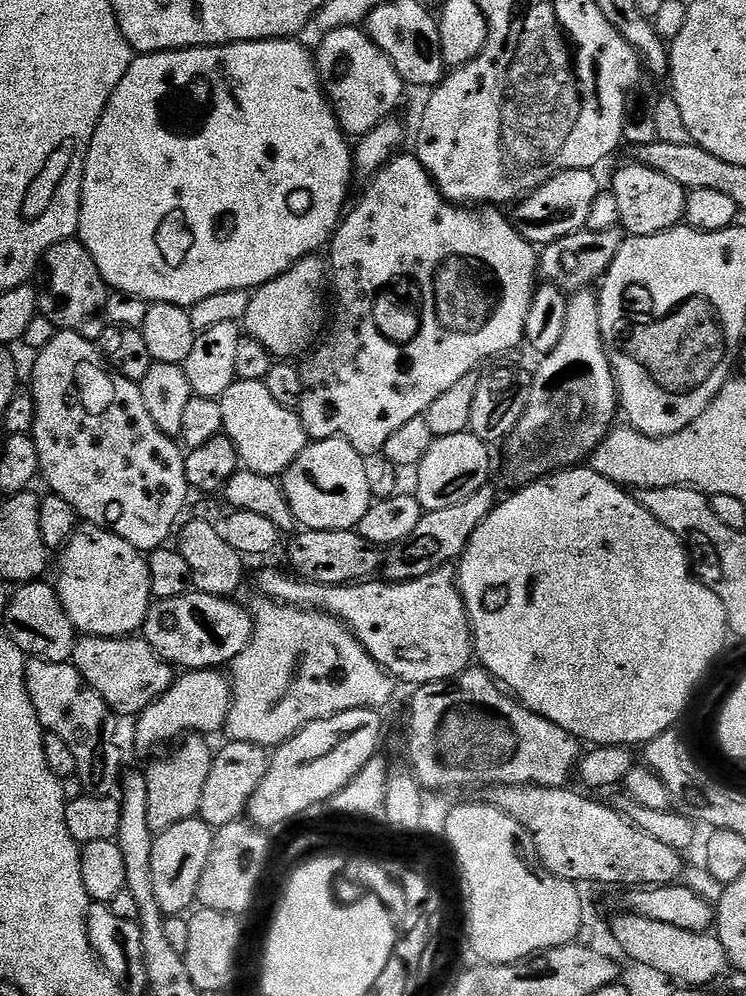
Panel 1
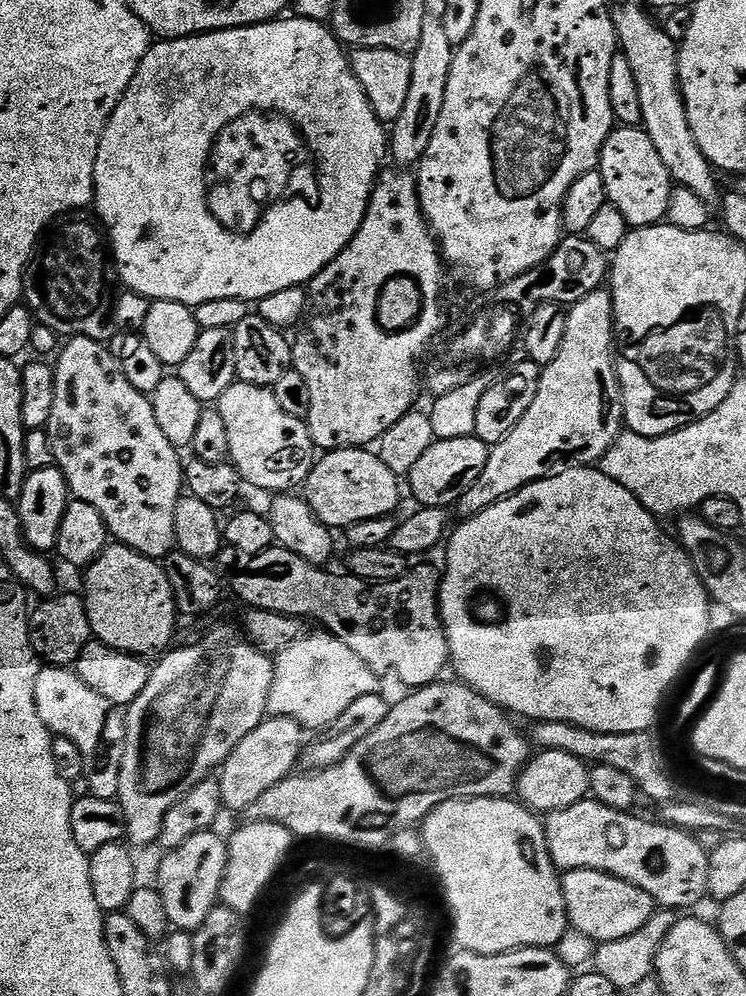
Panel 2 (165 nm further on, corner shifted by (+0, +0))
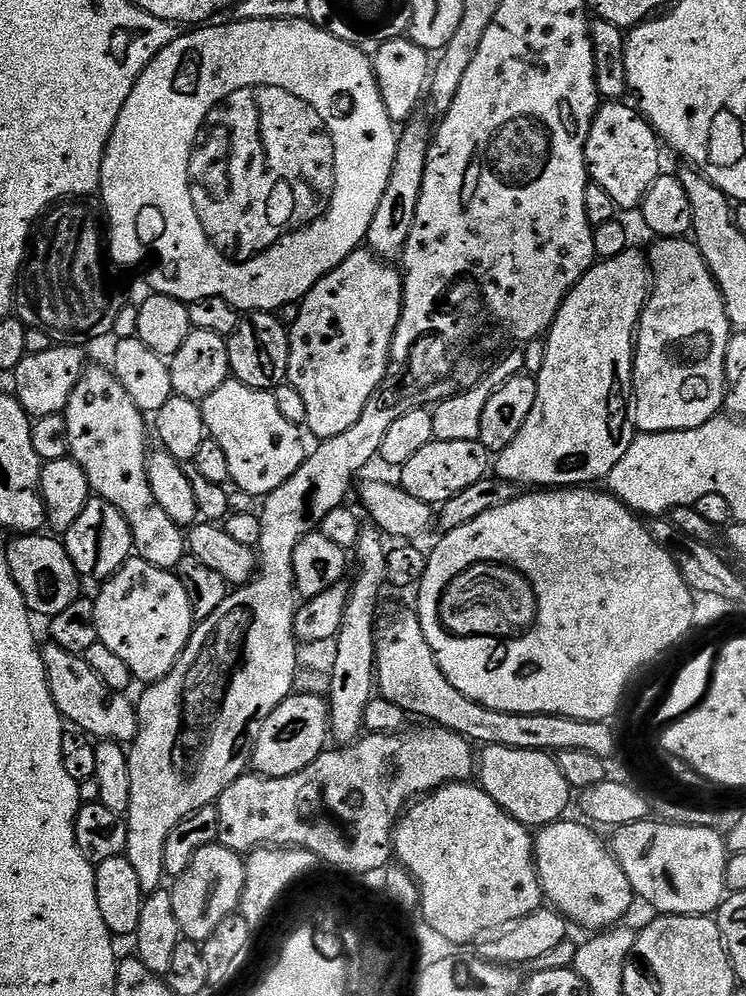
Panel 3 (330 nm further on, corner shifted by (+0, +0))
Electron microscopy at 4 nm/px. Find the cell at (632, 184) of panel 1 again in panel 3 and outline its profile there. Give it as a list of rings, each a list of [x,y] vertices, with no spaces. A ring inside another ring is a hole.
[[[604,102],[596,109],[596,117],[590,126],[590,134],[586,138],[586,166],[588,179],[591,183],[602,186],[610,198],[614,198],[617,209],[639,209],[641,202],[646,198],[650,186],[662,174],[660,168],[660,148],[662,141],[656,135],[652,125],[640,115],[639,111],[628,102]]]

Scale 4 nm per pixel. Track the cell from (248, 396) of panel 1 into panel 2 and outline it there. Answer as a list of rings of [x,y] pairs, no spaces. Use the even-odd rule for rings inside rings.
[[[239,382],[231,384],[220,395],[218,407],[226,422],[226,434],[230,437],[230,463],[238,470],[245,485],[253,484],[271,494],[288,494],[303,485],[314,463],[312,435],[308,433],[305,421],[293,418],[291,414],[286,414],[286,410],[282,410],[282,406],[278,406],[278,398],[274,398],[270,388]]]

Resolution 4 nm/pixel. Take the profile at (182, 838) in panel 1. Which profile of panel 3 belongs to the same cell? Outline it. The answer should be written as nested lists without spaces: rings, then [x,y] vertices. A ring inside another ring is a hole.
[[[217,842],[210,846],[202,846],[202,850],[198,850],[198,854],[194,854],[194,862],[190,862],[190,866],[186,866],[186,874],[175,877],[173,884],[176,885],[171,885],[170,891],[174,898],[174,914],[178,917],[178,926],[183,939],[197,942],[208,940],[210,934],[214,934],[214,930],[218,930],[221,922],[237,915],[242,890],[246,886],[245,863],[245,857],[241,853],[230,850]]]

